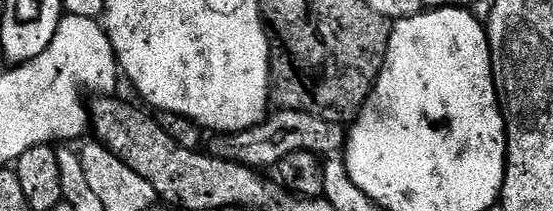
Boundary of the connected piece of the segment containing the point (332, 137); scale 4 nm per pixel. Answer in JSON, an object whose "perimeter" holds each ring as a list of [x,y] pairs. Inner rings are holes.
{"perimeter":[[[276,108],[274,111],[268,112],[260,125],[254,125],[251,129],[242,129],[240,133],[220,133],[212,136],[210,140],[206,142],[205,149],[210,156],[216,157],[217,159],[225,159],[229,163],[244,165],[256,171],[267,171],[274,167],[278,161],[285,159],[285,155],[291,155],[297,151],[305,151],[306,153],[316,155],[324,155],[323,153],[335,155],[338,154],[335,152],[337,152],[338,149],[340,152],[340,150],[344,148],[344,145],[345,129],[340,122],[326,121],[317,115],[309,115],[305,111]]]}

